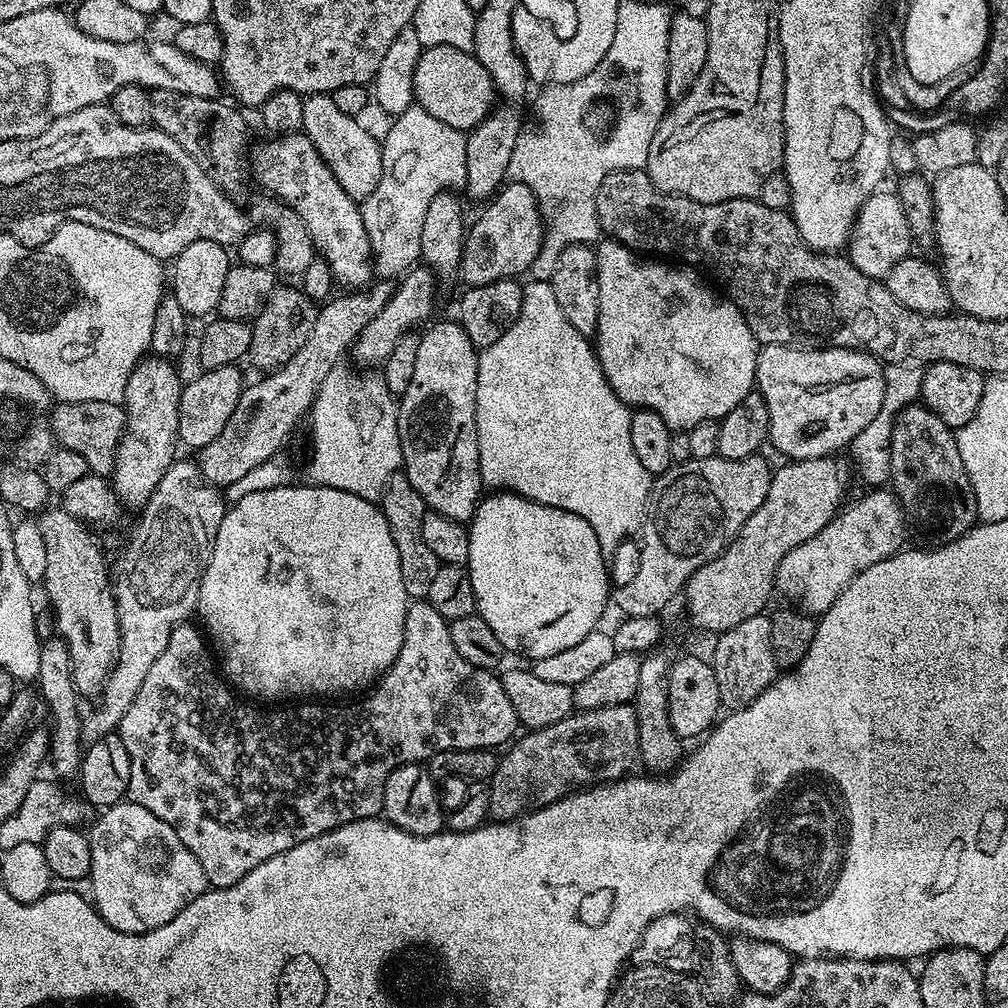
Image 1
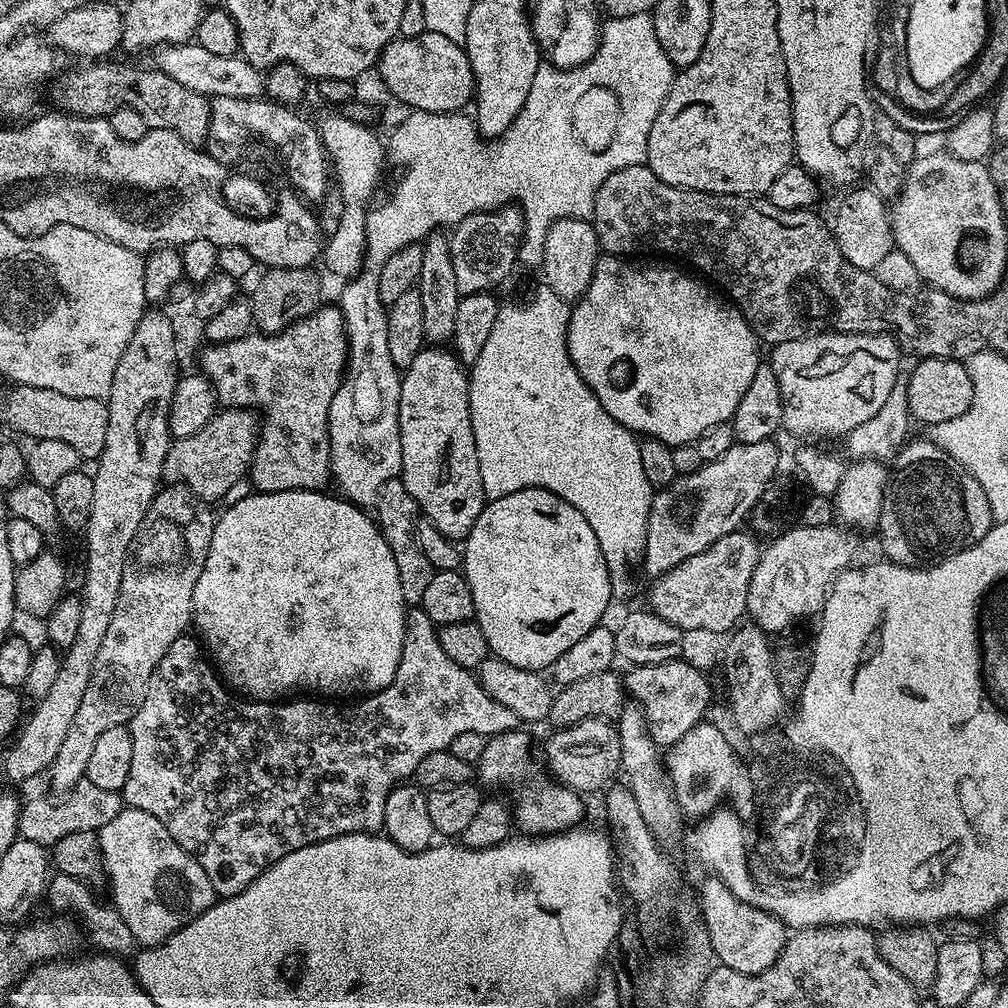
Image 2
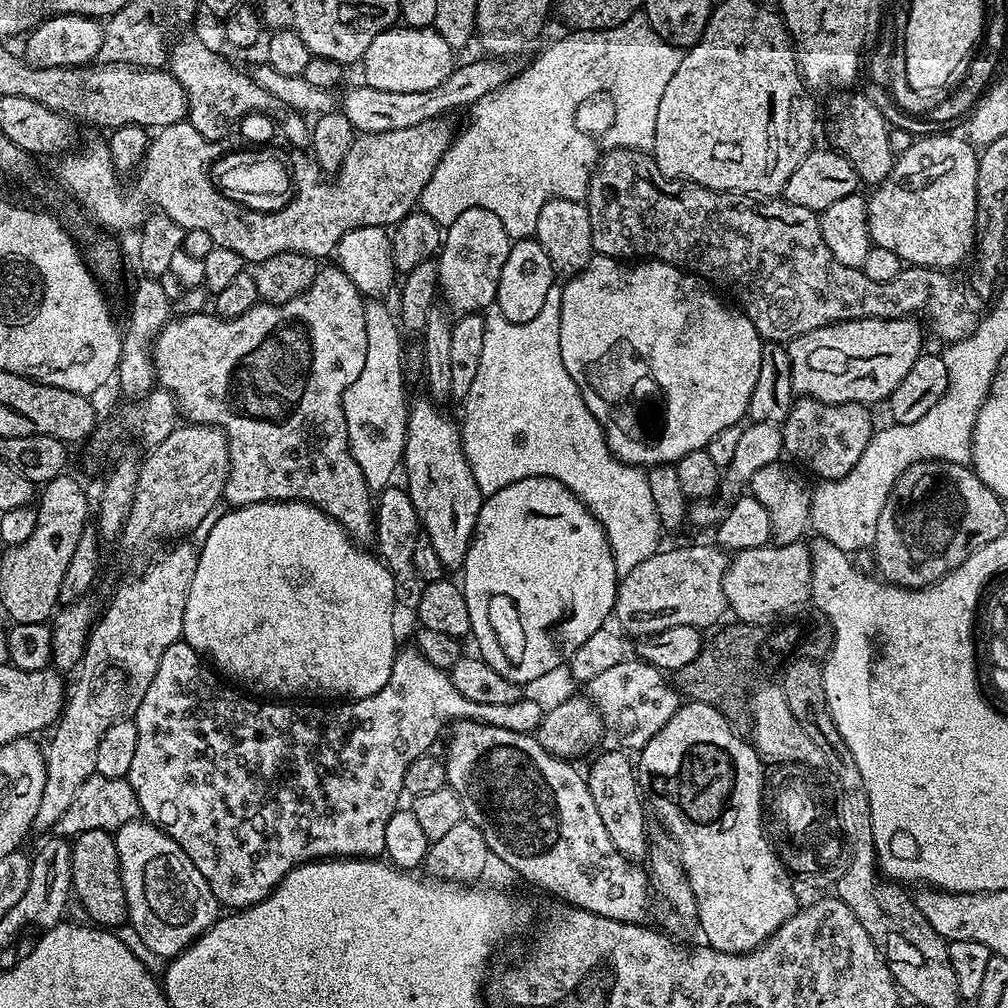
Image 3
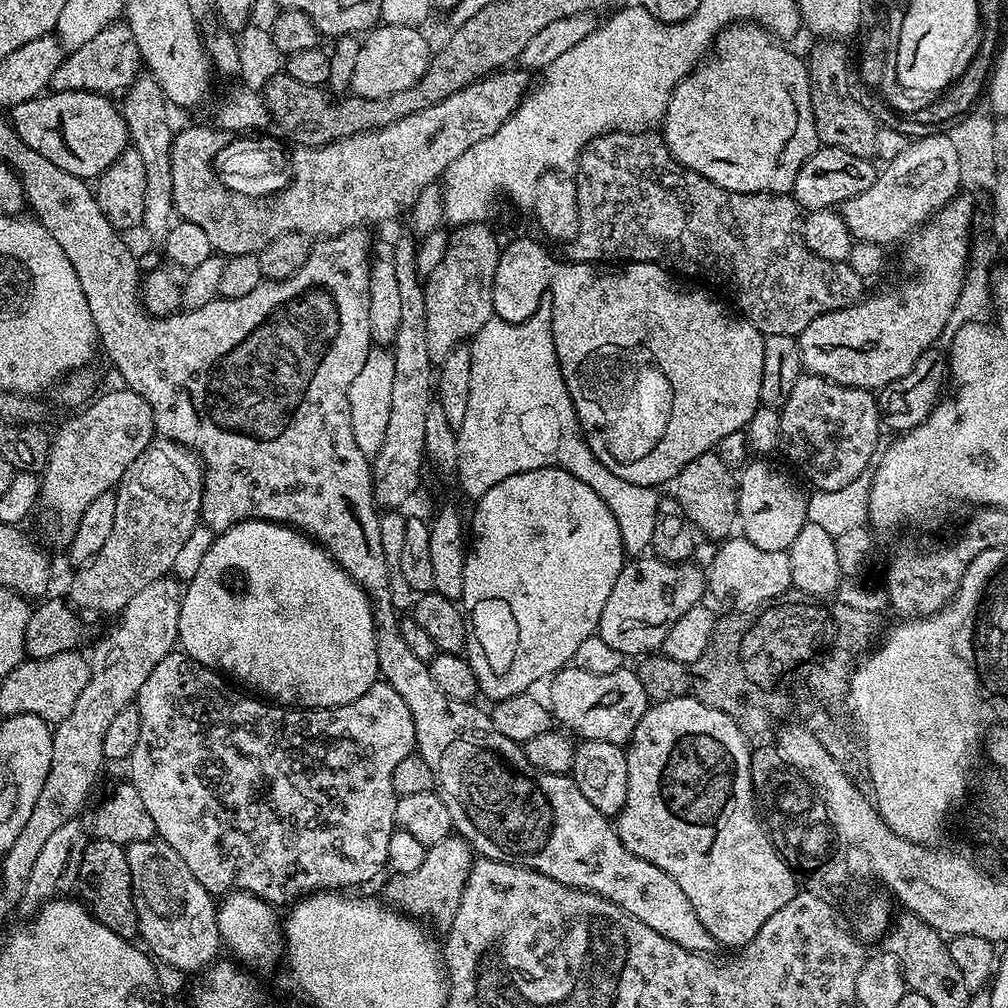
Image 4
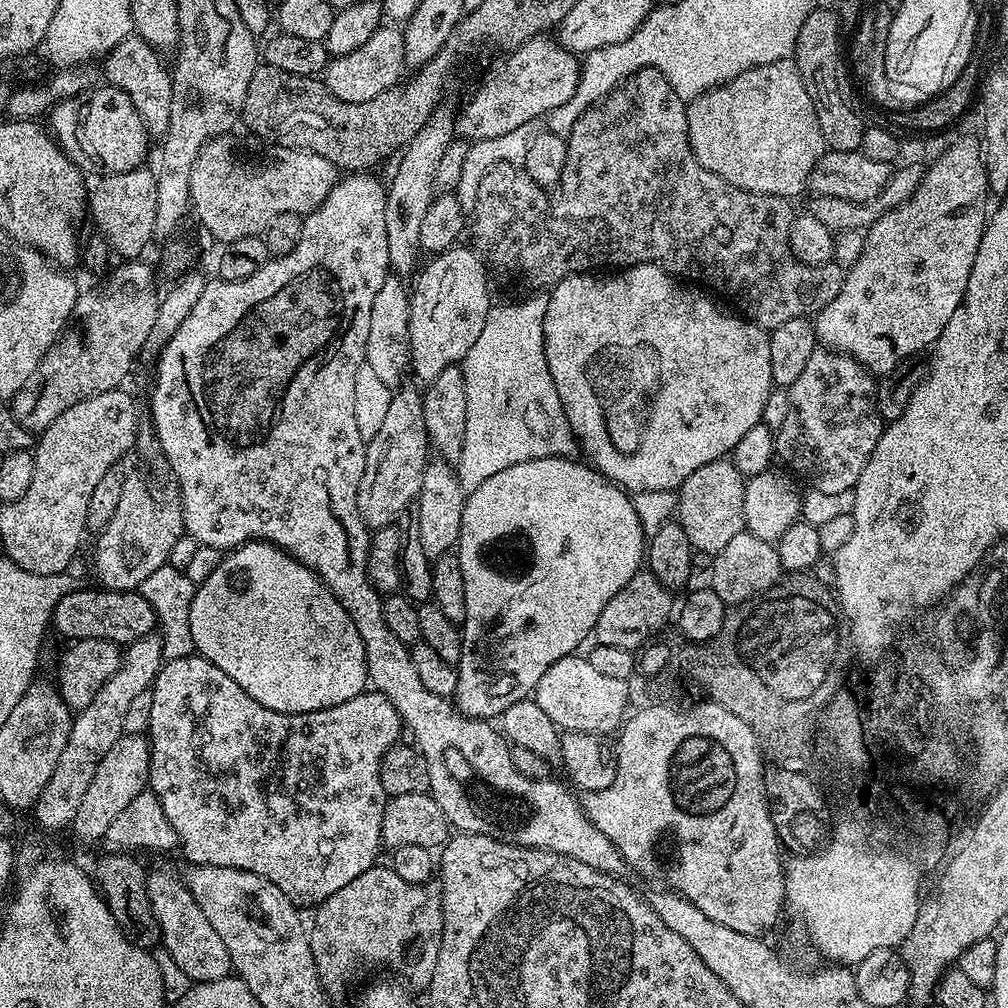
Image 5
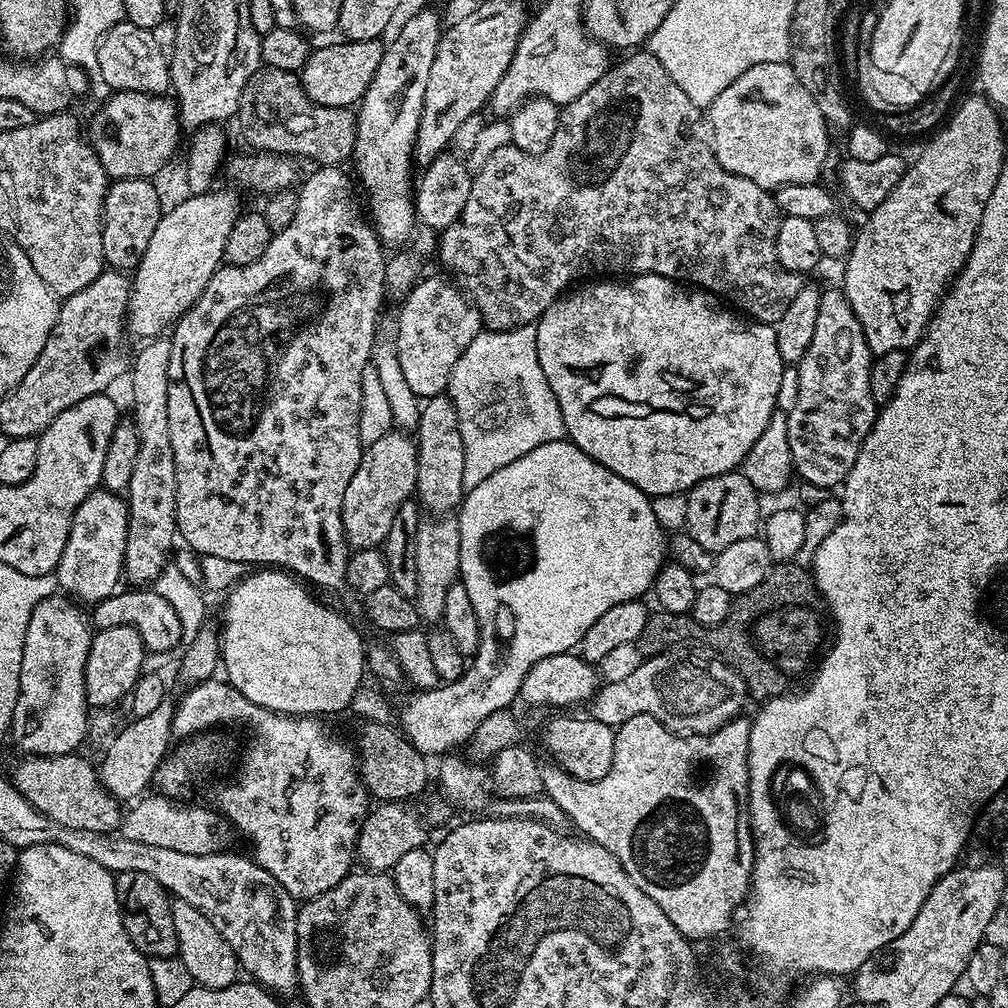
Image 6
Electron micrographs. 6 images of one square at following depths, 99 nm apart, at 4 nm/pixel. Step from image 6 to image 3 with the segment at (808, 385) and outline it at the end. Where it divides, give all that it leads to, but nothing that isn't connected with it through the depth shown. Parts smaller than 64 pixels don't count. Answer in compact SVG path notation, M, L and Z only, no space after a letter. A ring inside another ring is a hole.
M800 398L793 403L782 425L784 451L820 480L837 480L854 468L874 431L872 416L862 404L823 404Z

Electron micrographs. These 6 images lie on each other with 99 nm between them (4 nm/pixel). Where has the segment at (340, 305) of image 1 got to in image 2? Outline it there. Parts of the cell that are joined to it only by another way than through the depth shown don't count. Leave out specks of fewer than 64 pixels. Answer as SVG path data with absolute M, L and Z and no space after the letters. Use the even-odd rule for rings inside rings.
M226 408L219 411L202 430L184 439L175 439L169 445L163 479L170 484L183 484L205 502L221 501L230 487L251 469L259 429L255 413L249 409Z

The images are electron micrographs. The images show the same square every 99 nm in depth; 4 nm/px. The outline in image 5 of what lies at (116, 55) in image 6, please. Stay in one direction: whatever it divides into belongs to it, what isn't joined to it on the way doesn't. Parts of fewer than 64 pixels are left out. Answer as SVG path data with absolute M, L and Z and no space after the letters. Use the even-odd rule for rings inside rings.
M131 34L124 41L114 45L103 57L107 83L113 88L121 88L134 102L134 110L143 118L152 138L163 138L170 126L170 102L172 74L169 65L160 61L161 53L138 35Z

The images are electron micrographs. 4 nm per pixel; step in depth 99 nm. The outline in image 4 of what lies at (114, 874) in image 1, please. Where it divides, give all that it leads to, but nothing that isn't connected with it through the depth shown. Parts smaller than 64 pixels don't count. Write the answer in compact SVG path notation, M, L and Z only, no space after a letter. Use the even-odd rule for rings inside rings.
M153 838L146 842L134 842L127 845L126 851L130 862L130 878L134 886L134 906L138 910L139 939L143 947L156 960L168 962L185 974L203 972L222 952L218 918L216 917L218 904L213 893L208 892L206 886L198 882L198 878L194 878L190 866L182 862L178 850L174 850L174 846L170 846L165 840Z

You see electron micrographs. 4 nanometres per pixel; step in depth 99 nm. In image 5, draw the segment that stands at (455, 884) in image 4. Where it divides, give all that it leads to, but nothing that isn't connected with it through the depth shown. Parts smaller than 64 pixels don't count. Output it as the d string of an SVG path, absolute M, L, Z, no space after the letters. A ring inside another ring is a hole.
M373 866L366 874L358 874L354 882L334 890L315 909L316 917L310 922L310 939L313 960L318 966L318 974L325 992L329 997L337 998L344 987L359 974L363 968L380 968L389 964L392 968L404 968L408 975L407 983L413 989L427 989L434 978L434 965L438 962L438 950L442 950L442 902L440 889L435 883L411 884L406 878L398 878L390 866Z

